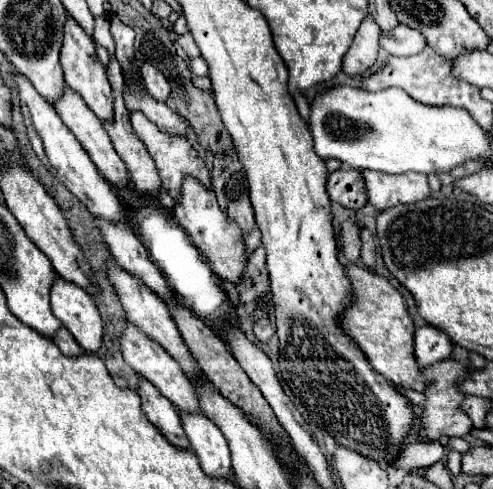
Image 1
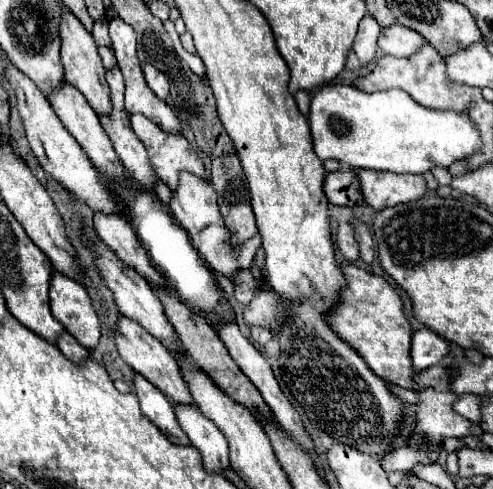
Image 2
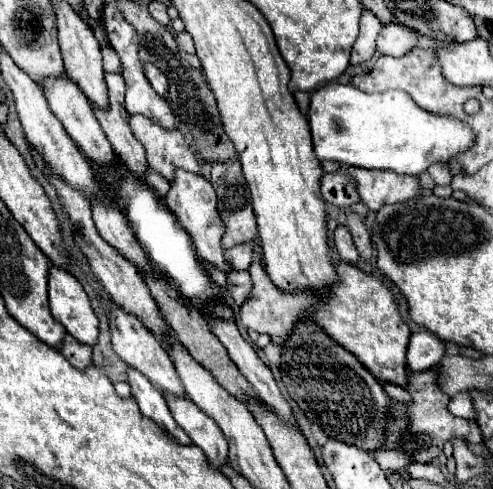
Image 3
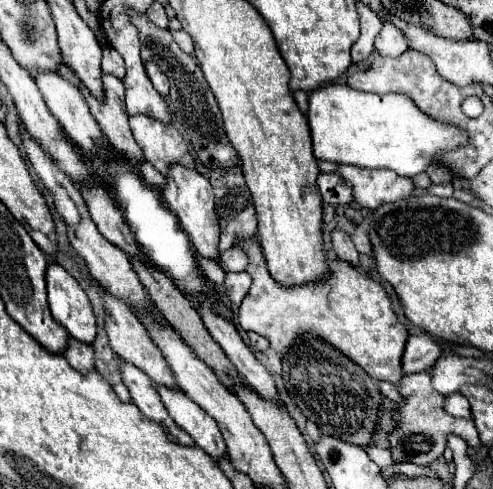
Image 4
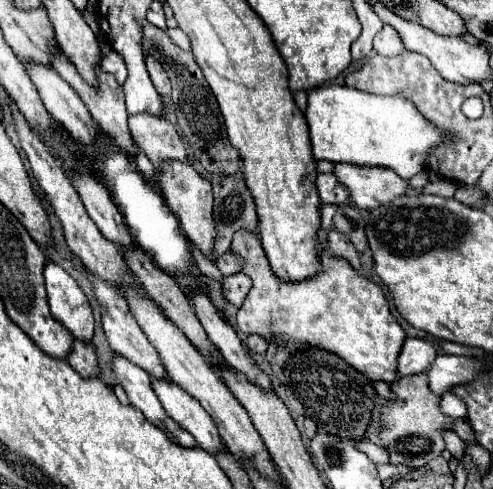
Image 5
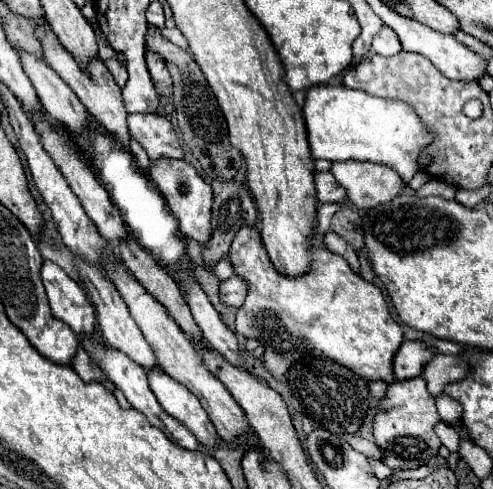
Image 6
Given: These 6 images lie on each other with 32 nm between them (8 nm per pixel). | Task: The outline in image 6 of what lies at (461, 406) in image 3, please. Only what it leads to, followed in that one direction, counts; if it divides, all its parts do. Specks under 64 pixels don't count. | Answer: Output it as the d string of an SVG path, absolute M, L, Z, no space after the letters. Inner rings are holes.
M442 394L438 400L438 412L442 416L442 420L446 420L448 424L454 424L456 420L460 420L462 416L462 404L458 400L454 400L448 394Z

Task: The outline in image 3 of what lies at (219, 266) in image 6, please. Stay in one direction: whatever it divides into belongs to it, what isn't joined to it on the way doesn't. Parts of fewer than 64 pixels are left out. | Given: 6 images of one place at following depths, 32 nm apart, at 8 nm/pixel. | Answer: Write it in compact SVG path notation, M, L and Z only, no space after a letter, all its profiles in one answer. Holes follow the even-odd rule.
M258 238L252 240L252 242L244 242L244 244L238 244L234 248L228 250L228 260L232 260L232 266L234 270L248 270L250 262L252 262L252 252L254 248L258 246Z

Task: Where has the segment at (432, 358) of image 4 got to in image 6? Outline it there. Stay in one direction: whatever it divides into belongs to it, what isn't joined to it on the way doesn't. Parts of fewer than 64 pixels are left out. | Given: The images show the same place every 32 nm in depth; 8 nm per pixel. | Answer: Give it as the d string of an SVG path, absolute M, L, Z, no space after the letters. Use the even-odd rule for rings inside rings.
M406 340L394 360L394 376L396 380L406 380L412 376L420 376L422 368L432 360L434 350L418 340Z

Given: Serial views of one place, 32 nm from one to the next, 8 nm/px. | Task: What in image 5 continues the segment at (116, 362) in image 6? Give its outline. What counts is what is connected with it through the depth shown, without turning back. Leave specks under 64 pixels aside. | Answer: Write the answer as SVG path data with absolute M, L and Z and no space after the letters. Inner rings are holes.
M114 356L112 358L112 372L116 374L118 378L118 384L124 386L128 398L130 398L130 404L136 406L152 424L160 426L176 444L180 446L186 446L186 448L194 448L196 442L192 440L192 436L188 436L188 432L184 432L168 414L166 410L162 408L154 388L152 388L152 382L150 382L150 376L142 370L142 368L136 368L136 364L124 360L122 356Z

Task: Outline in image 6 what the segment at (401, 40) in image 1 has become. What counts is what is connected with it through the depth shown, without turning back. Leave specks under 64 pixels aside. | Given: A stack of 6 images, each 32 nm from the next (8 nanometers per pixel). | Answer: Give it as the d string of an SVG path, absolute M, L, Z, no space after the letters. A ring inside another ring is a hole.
M382 26L382 30L374 36L372 52L380 54L380 56L394 56L400 50L402 50L402 44L400 44L396 32L390 26Z

